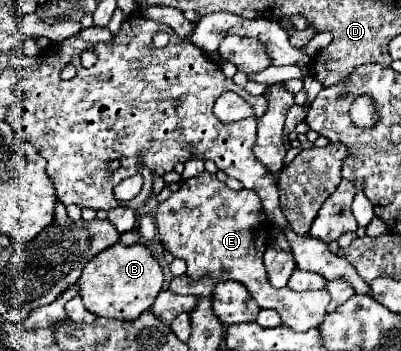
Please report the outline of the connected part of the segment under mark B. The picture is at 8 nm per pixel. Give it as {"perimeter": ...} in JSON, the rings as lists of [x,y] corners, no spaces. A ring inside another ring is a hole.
{"perimeter":[[[113,245],[93,257],[81,277],[79,277],[79,291],[83,305],[95,313],[97,317],[121,319],[121,321],[135,321],[143,311],[151,309],[155,297],[163,287],[163,271],[151,251],[141,245]]]}

